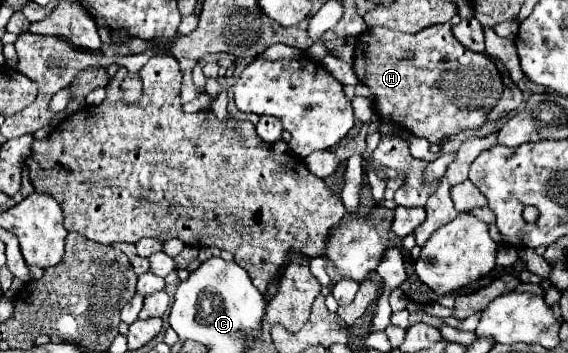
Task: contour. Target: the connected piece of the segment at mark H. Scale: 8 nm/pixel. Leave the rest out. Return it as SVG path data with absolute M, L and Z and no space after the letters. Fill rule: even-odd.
M451 24L429 26L415 36L393 32L389 28L369 28L357 38L353 66L359 82L365 84L375 96L373 108L377 108L381 120L395 122L409 134L427 138L431 144L439 144L459 130L473 130L483 126L489 110L499 102L503 94L501 74L495 64L485 54L461 48L461 44L453 40ZM407 52L415 52L415 58L409 60L405 56Z

